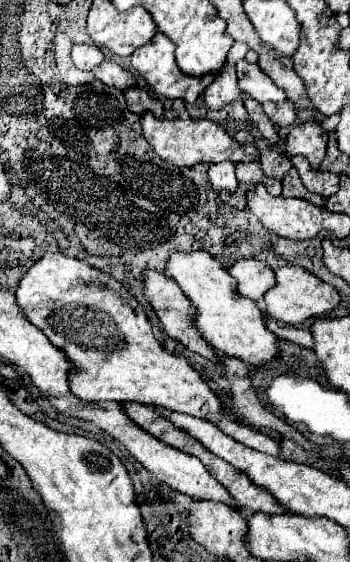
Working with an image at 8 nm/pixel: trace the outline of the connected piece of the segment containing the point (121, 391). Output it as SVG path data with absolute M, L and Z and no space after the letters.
M61 252L55 254L45 254L41 260L37 260L25 278L19 282L17 288L17 304L23 308L25 316L29 318L31 324L35 324L57 348L61 348L73 366L77 366L69 374L71 390L85 402L99 402L99 400L115 400L115 402L139 402L139 404L149 404L149 406L161 406L171 412L183 412L195 418L203 418L213 422L221 432L229 434L233 440L265 452L269 456L281 458L279 444L261 434L255 428L247 428L239 420L229 414L217 394L203 382L201 374L183 358L177 354L167 352L161 342L153 336L151 324L145 316L145 310L135 304L135 310L127 304L129 302L129 292L127 288L117 282L113 276L105 274L103 270L91 268L85 262L77 258L69 258Z

